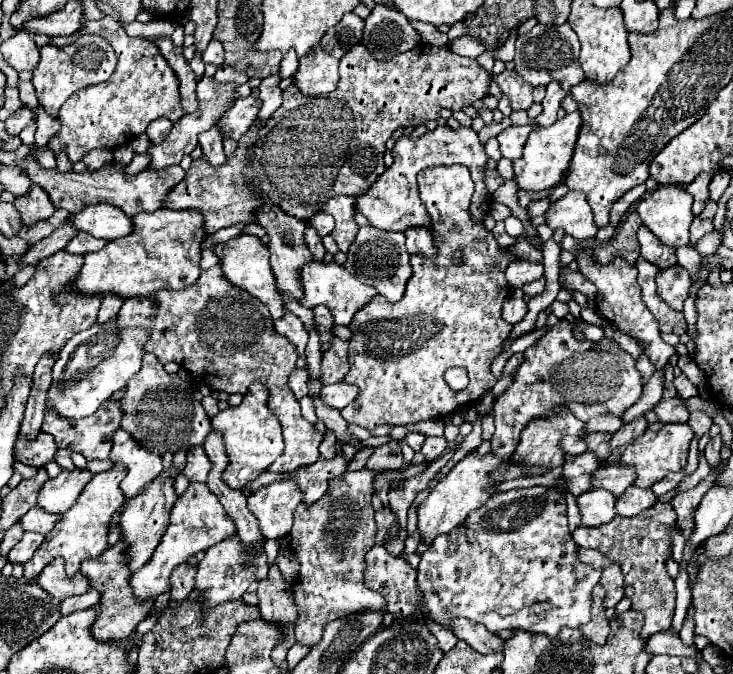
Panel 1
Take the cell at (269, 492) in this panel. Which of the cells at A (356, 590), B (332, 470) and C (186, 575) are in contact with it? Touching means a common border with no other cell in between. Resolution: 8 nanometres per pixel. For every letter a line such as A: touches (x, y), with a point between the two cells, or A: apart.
A: touches (293, 517)
B: touches (298, 486)
C: apart

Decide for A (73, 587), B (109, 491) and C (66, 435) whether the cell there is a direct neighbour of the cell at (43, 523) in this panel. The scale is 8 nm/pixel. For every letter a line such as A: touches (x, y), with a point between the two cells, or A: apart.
A: apart
B: touches (54, 525)
C: apart

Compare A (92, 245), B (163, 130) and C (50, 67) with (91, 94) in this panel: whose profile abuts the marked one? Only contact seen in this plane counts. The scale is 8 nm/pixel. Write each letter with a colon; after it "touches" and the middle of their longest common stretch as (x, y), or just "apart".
A: apart
B: touches (156, 119)
C: touches (94, 83)

